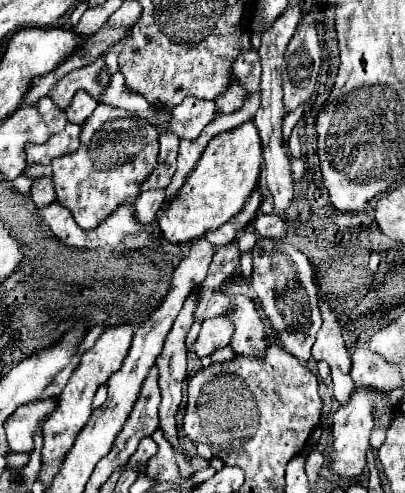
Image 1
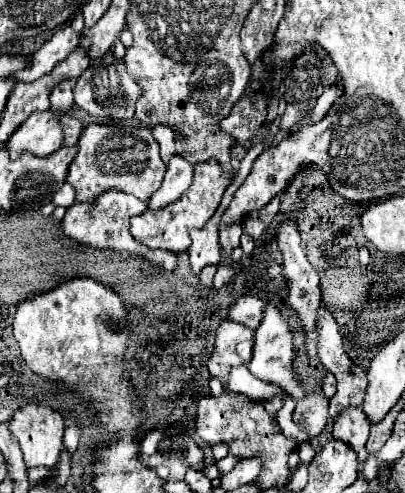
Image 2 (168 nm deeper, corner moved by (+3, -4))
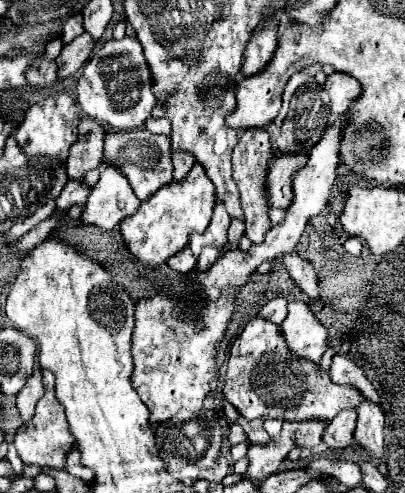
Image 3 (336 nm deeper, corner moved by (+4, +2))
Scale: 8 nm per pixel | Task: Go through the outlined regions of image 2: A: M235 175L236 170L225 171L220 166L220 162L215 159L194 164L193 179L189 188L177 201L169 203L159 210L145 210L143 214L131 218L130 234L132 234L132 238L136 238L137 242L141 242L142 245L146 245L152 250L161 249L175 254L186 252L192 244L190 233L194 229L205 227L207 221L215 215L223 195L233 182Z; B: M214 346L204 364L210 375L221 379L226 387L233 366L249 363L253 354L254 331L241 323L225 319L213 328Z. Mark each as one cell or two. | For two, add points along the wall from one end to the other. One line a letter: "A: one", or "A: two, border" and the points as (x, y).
A: one
B: one

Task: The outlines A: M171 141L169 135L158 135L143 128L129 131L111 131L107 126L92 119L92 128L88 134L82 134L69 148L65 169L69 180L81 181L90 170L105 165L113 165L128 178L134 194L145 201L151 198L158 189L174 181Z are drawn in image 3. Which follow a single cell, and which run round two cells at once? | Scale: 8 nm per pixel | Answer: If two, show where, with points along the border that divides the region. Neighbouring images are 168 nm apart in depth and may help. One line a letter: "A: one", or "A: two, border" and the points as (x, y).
A: two, border (108, 130), (103, 140), (104, 163)

